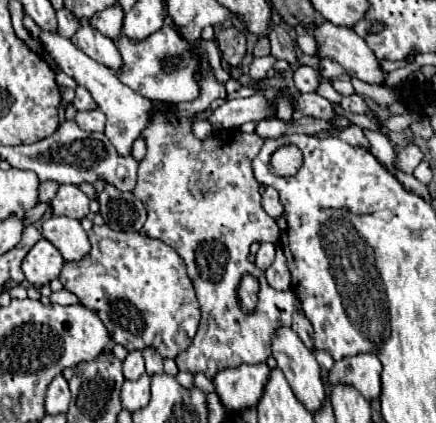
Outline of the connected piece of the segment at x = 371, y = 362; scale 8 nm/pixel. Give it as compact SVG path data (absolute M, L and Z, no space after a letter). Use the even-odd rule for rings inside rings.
M359 353L353 357L343 357L329 371L329 383L349 383L367 401L381 395L381 361L375 353Z

